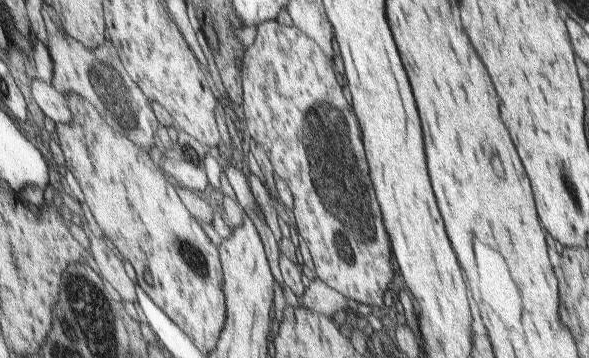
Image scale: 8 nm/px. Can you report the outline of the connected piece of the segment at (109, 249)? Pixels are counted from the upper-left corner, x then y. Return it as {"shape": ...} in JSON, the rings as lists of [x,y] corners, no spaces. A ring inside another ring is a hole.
{"shape":[[[94,237],[94,241],[92,241],[92,253],[94,253],[94,259],[96,259],[96,263],[98,263],[100,275],[102,275],[112,287],[116,287],[116,291],[122,295],[124,301],[136,303],[136,301],[138,301],[136,283],[128,277],[128,271],[126,271],[126,267],[124,267],[124,261],[116,255],[112,243],[110,243],[108,239],[98,239],[98,237]]]}

